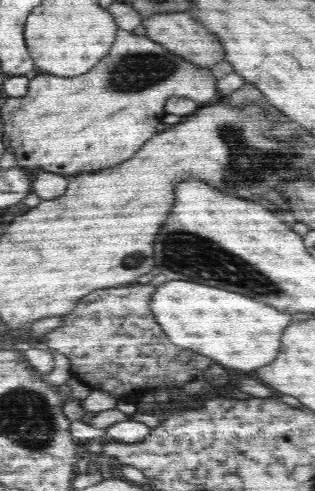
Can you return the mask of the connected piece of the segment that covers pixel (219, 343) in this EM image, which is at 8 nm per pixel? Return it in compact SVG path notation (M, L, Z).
M170 281L156 289L152 313L170 341L178 347L198 351L222 366L254 371L272 363L280 353L280 339L290 325L290 315L238 293L228 293L192 281Z

